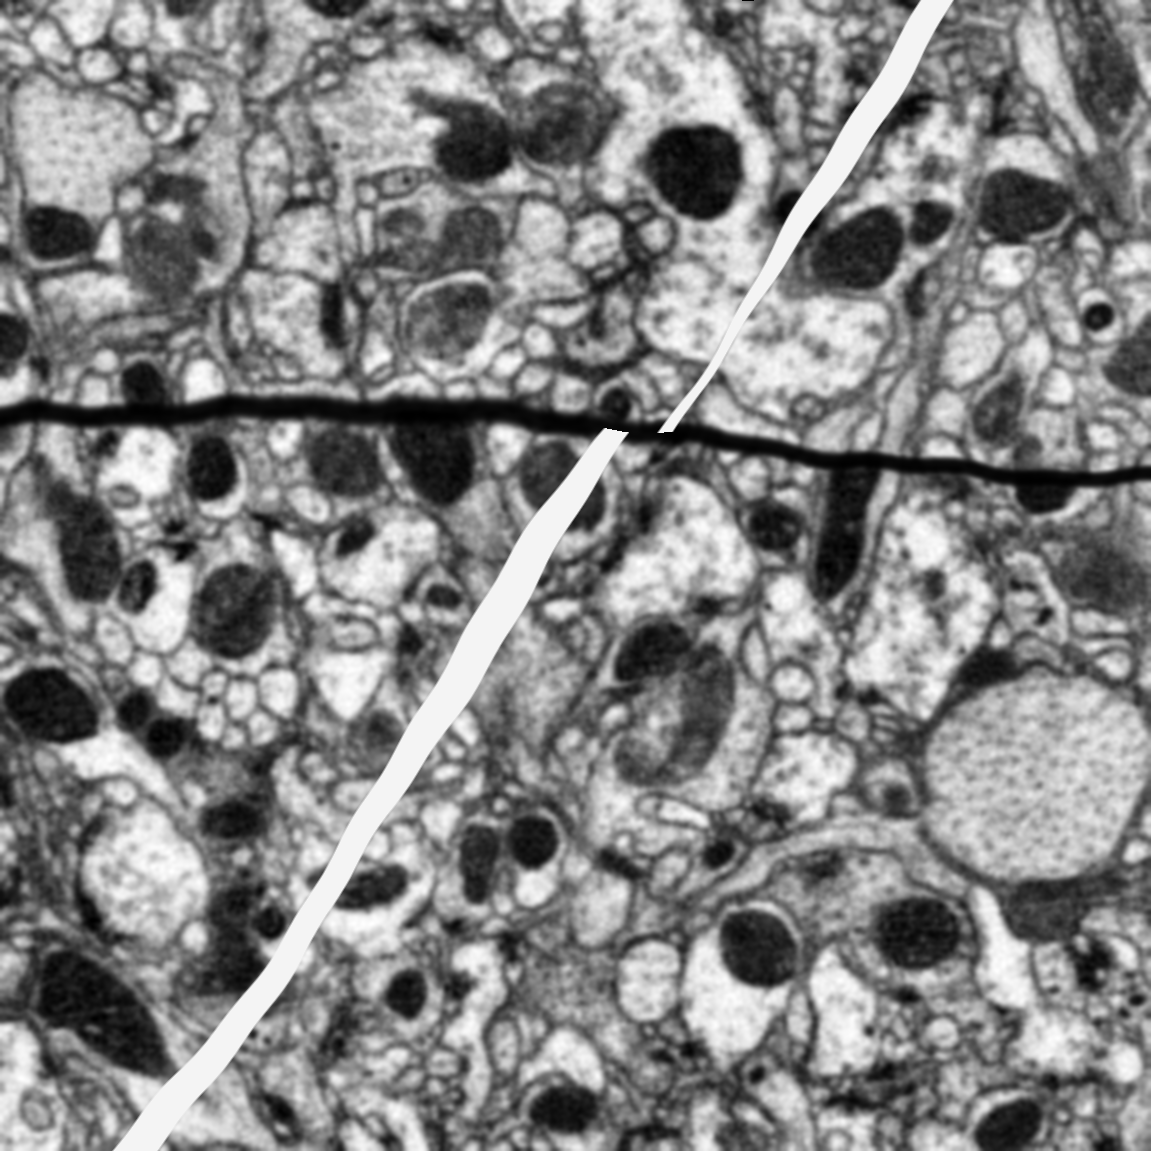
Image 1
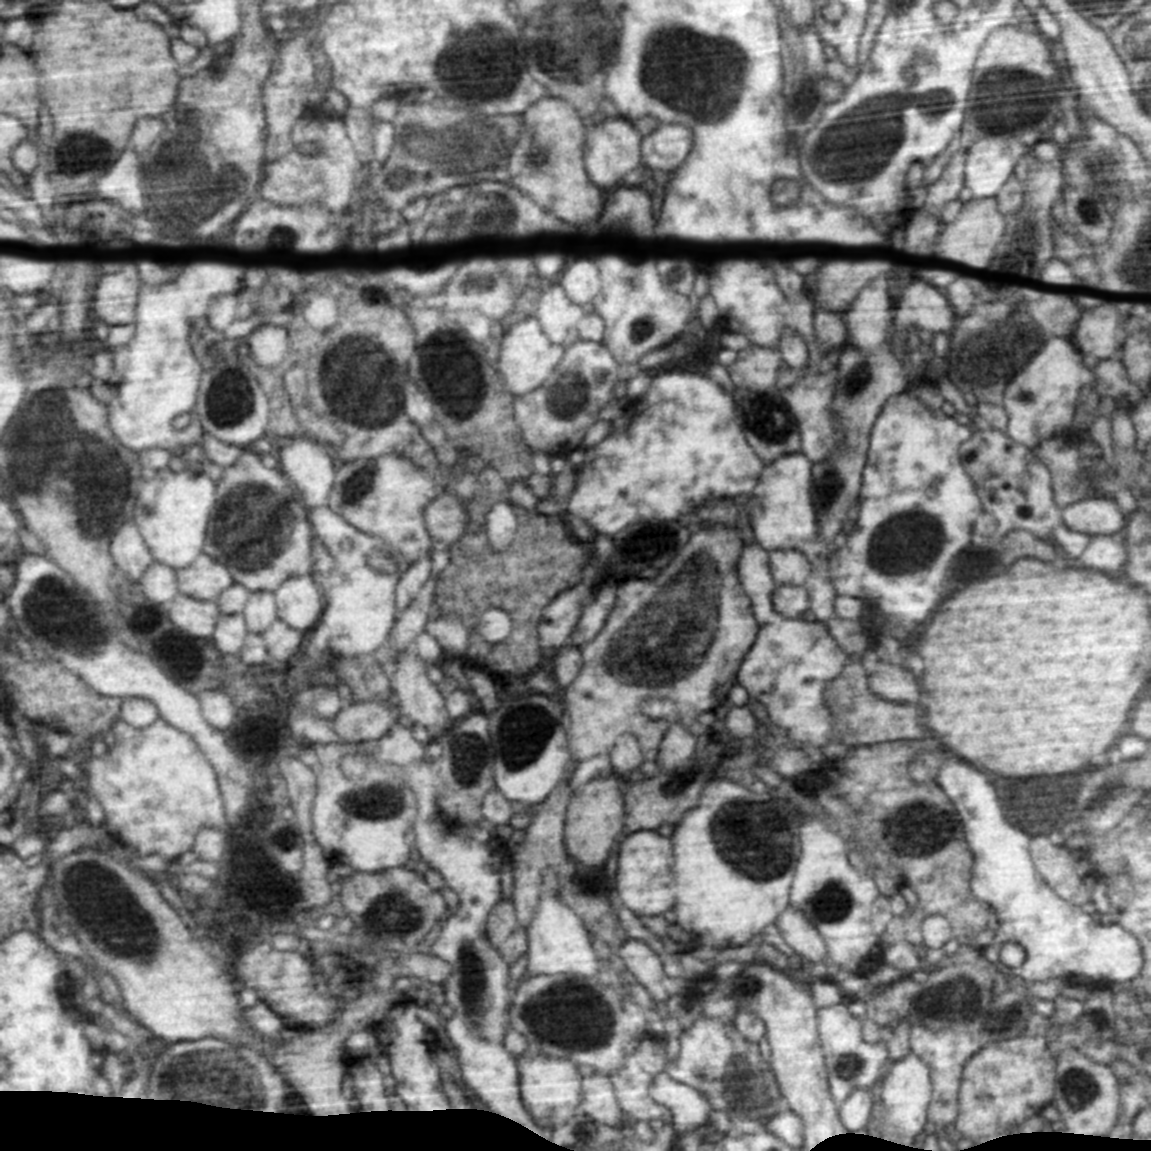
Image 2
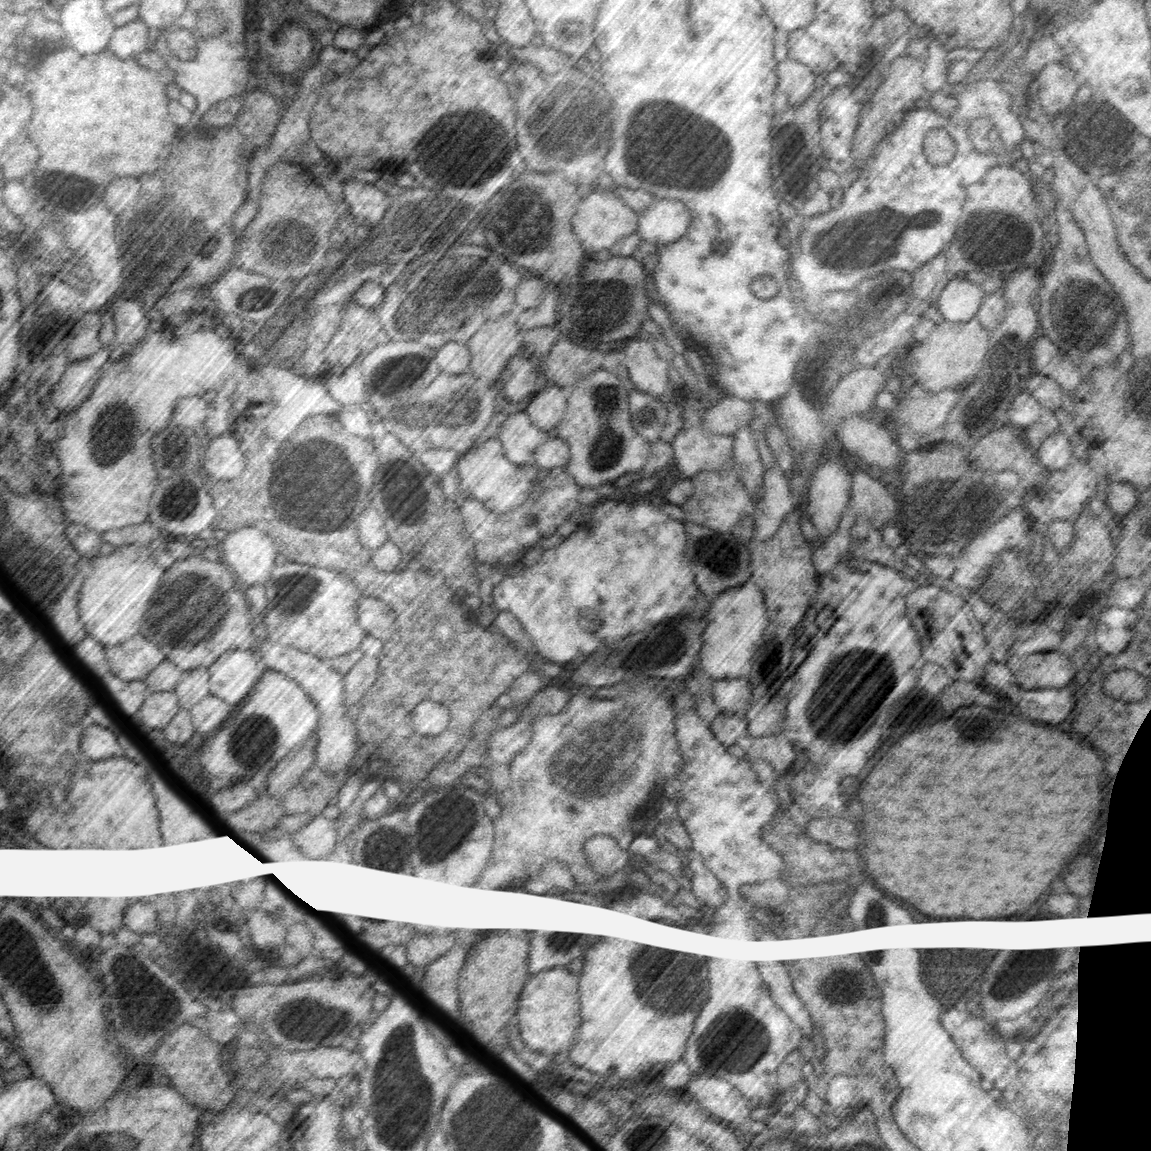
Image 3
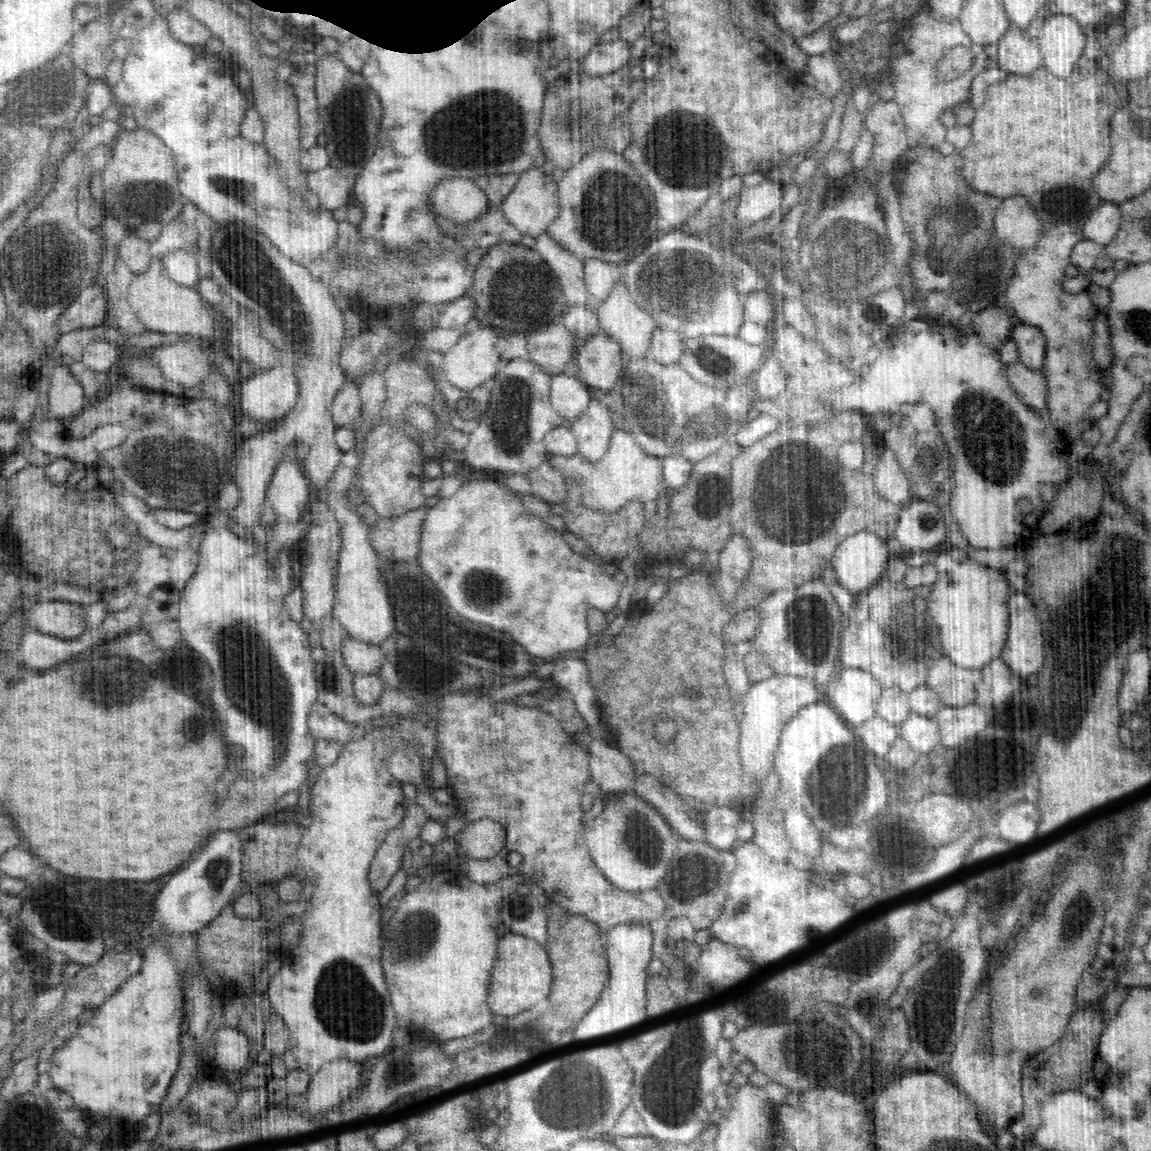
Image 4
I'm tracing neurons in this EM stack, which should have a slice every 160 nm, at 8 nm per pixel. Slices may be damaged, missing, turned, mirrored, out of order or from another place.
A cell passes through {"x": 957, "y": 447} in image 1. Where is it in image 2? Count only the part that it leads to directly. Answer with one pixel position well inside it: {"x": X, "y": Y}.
{"x": 922, "y": 306}

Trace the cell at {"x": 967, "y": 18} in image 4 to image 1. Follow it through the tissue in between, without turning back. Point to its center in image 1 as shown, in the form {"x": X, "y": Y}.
{"x": 131, "y": 29}

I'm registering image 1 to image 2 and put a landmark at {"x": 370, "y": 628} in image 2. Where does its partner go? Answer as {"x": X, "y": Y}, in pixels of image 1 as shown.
{"x": 353, "y": 705}

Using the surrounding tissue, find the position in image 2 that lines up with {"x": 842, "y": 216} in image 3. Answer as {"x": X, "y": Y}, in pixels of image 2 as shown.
{"x": 854, "y": 108}

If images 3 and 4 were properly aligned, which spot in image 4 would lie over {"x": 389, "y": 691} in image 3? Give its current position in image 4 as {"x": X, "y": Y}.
{"x": 708, "y": 711}

